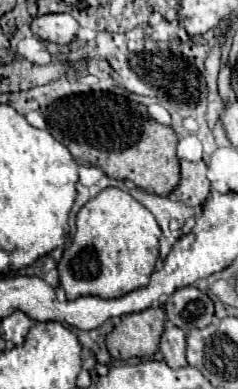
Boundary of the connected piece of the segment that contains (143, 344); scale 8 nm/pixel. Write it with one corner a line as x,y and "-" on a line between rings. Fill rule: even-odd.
147,308
137,314
127,314
121,324
107,336
107,350
113,360
151,358
159,348
159,338
165,326
161,308

